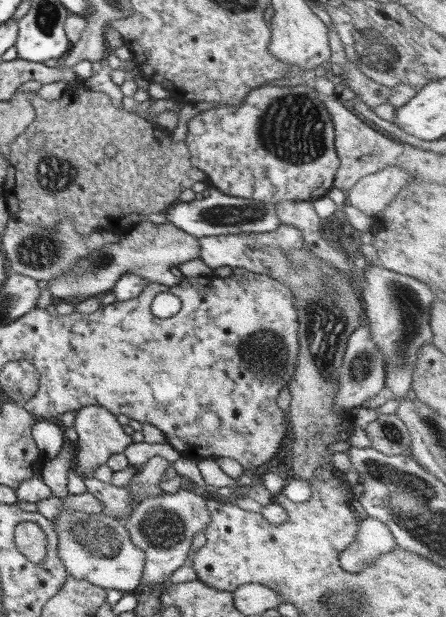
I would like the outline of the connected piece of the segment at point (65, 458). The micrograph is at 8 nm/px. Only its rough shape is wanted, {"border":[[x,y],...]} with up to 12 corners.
{"border":[[64,443],[45,463],[42,479],[51,497],[69,497],[67,476],[76,448]]}

